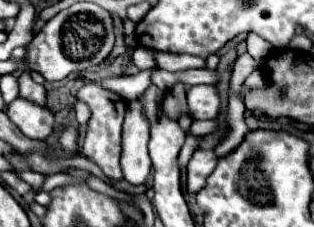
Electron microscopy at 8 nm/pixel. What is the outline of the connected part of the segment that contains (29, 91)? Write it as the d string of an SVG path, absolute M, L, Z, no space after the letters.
M22 72L20 78L18 78L18 84L20 84L20 96L22 98L28 98L32 102L38 102L38 104L44 104L46 100L46 90L42 84L36 84L30 76L30 72Z

